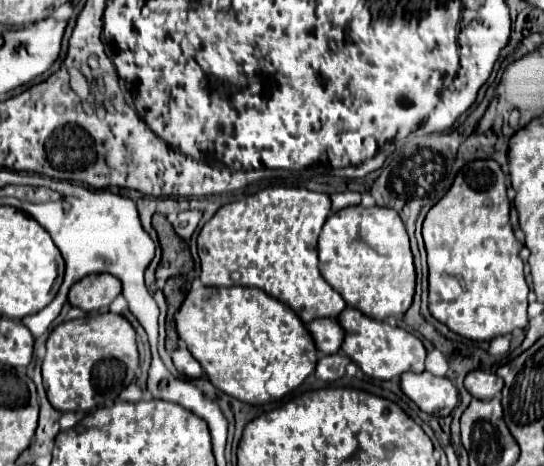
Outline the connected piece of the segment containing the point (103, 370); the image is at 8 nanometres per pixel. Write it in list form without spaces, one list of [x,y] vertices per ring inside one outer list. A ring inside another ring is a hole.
[[[97,313],[83,319],[73,319],[57,325],[47,339],[47,355],[43,359],[43,385],[51,405],[61,411],[89,411],[97,405],[113,405],[119,393],[135,379],[135,369],[139,365],[139,353],[135,343],[135,331],[127,319],[117,313]]]

